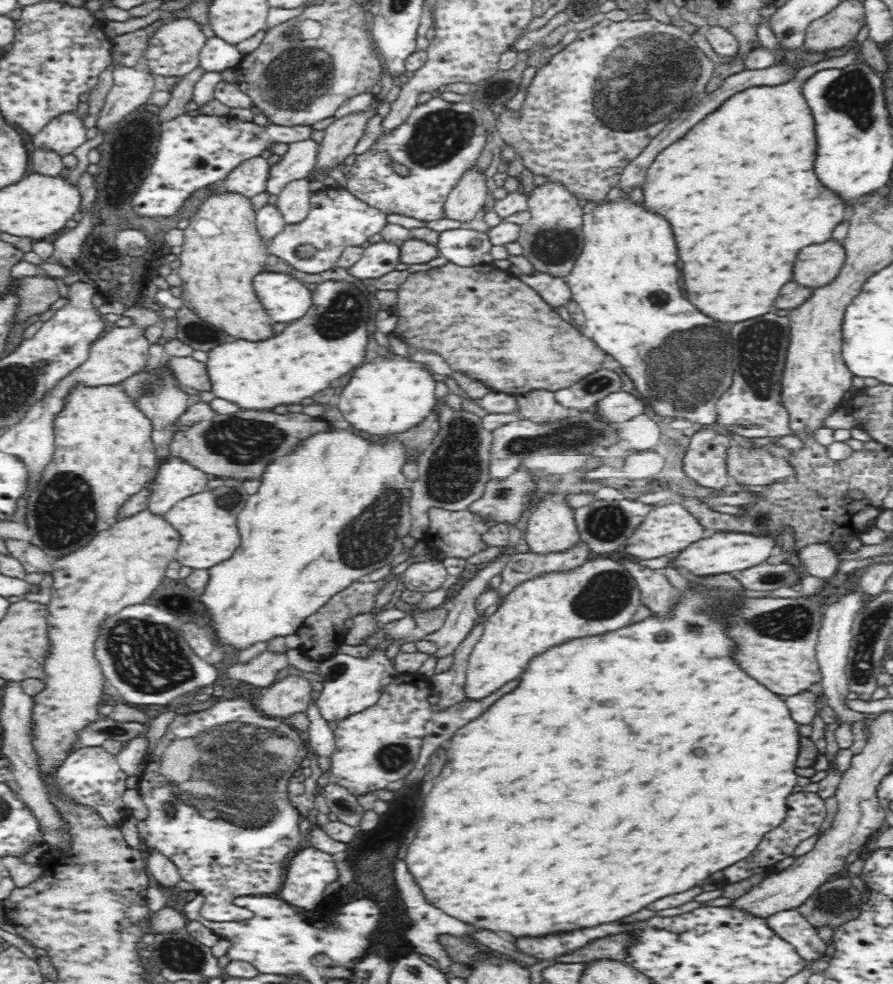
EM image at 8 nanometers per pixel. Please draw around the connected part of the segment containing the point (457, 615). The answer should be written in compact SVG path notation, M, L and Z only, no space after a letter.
M514 552L500 553L490 563L490 566L479 570L470 580L467 580L451 601L453 607L448 610L443 626L434 633L424 636L424 638L433 640L438 645L438 650L435 654L439 658L453 655L458 644L472 630L472 626L474 626L478 616L478 610L475 607L476 599L483 592L486 592L486 588L490 587L490 579L504 570L513 554Z

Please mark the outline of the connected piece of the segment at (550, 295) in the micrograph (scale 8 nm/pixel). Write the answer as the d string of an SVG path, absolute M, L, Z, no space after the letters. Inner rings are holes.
M536 271L532 275L523 274L520 279L536 290L546 303L554 304L554 308L566 306L572 300L571 288L560 277Z

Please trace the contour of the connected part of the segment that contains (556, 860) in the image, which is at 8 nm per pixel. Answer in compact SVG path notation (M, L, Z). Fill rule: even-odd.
M730 575L698 578L696 584L700 590L692 592L690 600L676 606L674 618L646 618L608 634L576 637L534 657L522 673L516 690L502 696L480 718L452 736L446 748L448 762L424 800L422 820L406 852L408 870L432 906L474 929L506 932L514 941L560 936L566 932L566 924L568 928L570 924L574 924L574 928L590 928L590 924L620 920L640 912L662 896L696 886L710 874L746 858L767 832L782 824L787 815L788 797L798 784L794 769L799 757L799 725L792 720L788 707L778 695L766 686L752 686L752 678L734 662L724 666L724 658L730 660L732 639L724 634L724 624L712 616L708 602L720 600L722 604L730 604L732 598L738 598L742 592L742 584Z

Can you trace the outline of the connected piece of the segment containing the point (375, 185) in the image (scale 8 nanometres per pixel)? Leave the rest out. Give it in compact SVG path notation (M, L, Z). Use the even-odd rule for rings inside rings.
M434 95L430 101L418 103L398 128L380 136L365 153L357 156L352 169L346 174L347 191L370 207L382 210L386 215L399 214L423 222L438 220L442 218L442 204L456 188L458 181L464 178L464 173L478 162L487 138L487 128L481 112L474 108L468 98L450 103ZM392 162L406 166L408 174L396 173Z

